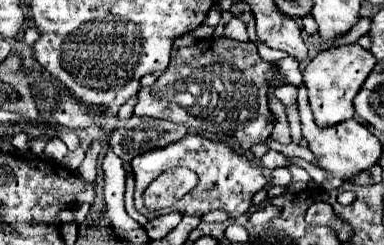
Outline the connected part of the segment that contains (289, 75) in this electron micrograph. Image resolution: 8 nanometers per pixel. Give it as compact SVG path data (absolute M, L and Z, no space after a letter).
M283 58L283 60L275 62L275 68L277 68L277 72L275 72L271 84L273 84L275 80L285 80L285 84L291 84L291 86L295 86L295 88L299 88L299 86L303 84L299 64L297 64L293 58Z

